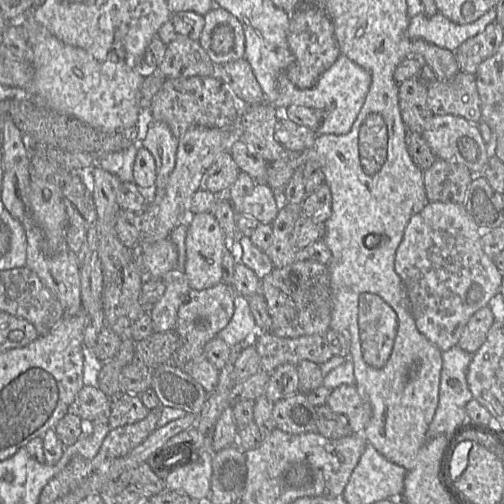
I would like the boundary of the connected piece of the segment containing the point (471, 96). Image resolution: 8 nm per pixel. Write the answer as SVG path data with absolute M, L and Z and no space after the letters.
M460 70L449 80L437 80L427 90L427 103L434 115L460 116L473 124L481 122L475 75Z

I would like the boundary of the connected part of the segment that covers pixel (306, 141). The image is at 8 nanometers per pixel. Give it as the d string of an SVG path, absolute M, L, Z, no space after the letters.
M280 112L275 123L274 135L286 151L299 153L313 145L317 132L294 123Z

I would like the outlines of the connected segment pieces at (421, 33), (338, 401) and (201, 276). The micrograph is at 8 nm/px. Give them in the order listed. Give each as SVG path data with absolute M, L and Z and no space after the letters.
M494 7L473 23L457 24L440 12L432 17L421 13L410 18L406 33L411 40L425 40L455 52L463 42L479 34L487 25L496 21L496 16L496 7Z
M342 384L333 389L326 405L333 412L347 417L351 433L354 434L362 434L371 419L371 405L360 395L354 384Z
M211 212L191 216L186 236L184 274L194 290L206 290L222 281L226 237Z

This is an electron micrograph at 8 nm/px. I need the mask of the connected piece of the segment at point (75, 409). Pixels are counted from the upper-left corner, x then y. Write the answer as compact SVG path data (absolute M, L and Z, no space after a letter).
M83 385L76 395L70 412L85 423L108 423L113 400L98 387Z

